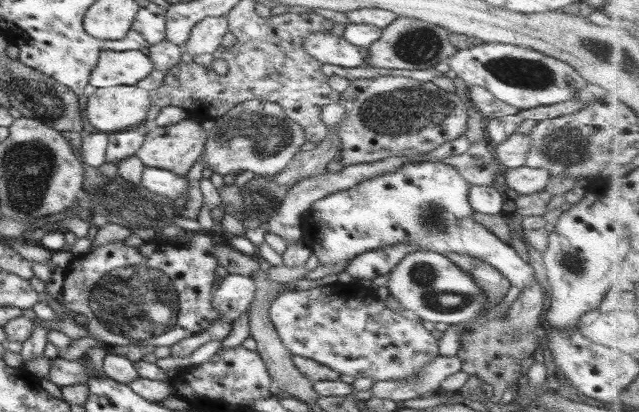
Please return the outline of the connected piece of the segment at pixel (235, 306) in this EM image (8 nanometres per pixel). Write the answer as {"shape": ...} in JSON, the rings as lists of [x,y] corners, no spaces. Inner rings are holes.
{"shape":[[[236,273],[222,277],[218,288],[212,292],[210,304],[223,320],[232,322],[246,312],[254,297],[252,278]]]}

